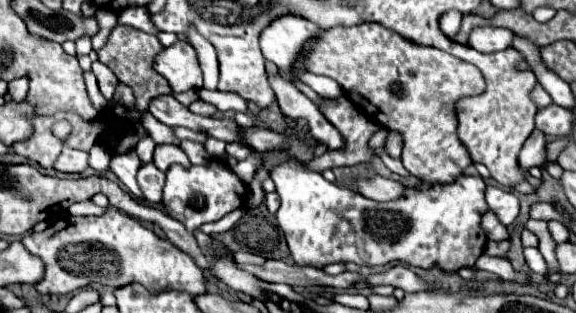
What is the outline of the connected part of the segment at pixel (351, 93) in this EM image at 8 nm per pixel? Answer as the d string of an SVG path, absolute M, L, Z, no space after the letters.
M365 23L353 28L337 26L319 34L313 46L303 56L303 66L313 74L323 74L341 84L345 96L355 104L355 108L379 120L381 126L399 130L403 134L403 156L401 162L407 172L429 184L447 184L453 182L463 170L473 162L465 150L465 144L457 138L457 102L465 96L477 96L485 90L483 74L477 66L453 58L443 50L433 46L417 46L409 38L397 34L378 23Z

